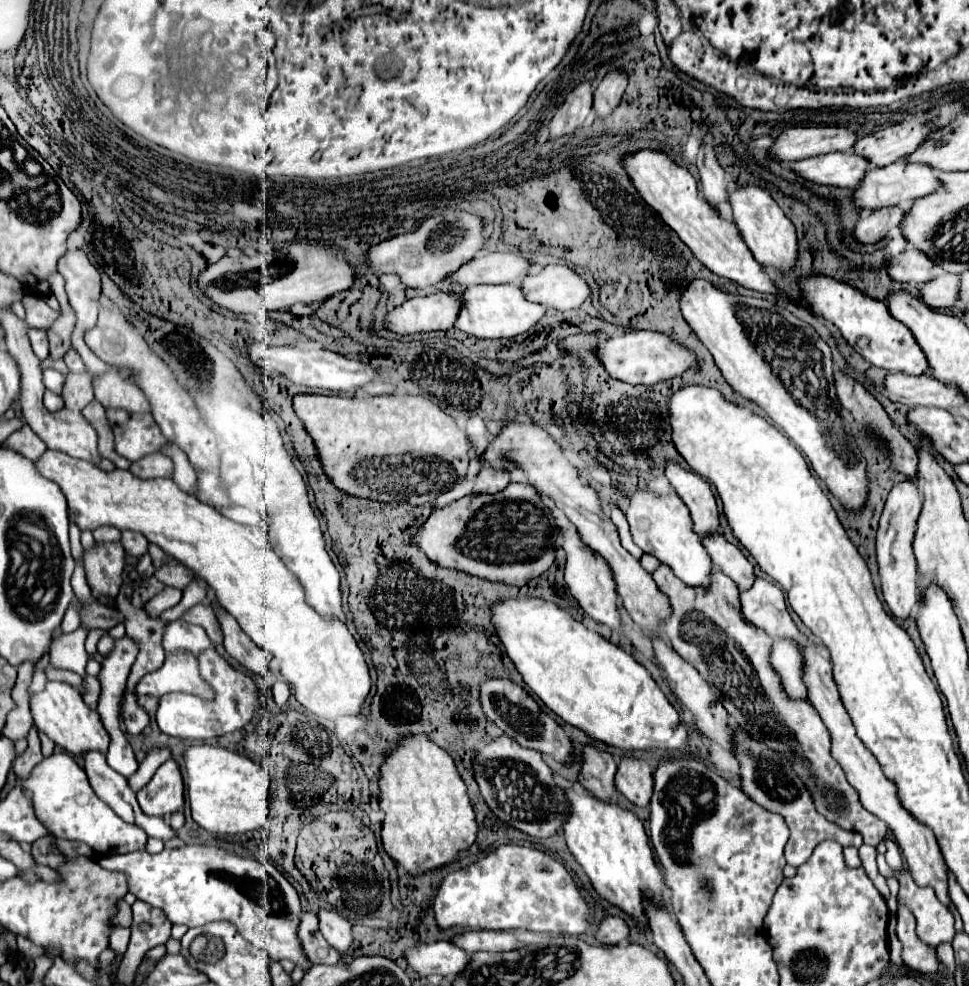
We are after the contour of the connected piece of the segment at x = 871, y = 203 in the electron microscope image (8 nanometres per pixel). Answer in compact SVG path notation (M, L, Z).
M897 161L887 167L871 169L865 175L865 181L855 191L855 203L865 209L877 209L877 207L898 206L910 209L919 197L925 197L929 193L935 193L941 189L941 179L935 175L935 169L927 163L905 163Z

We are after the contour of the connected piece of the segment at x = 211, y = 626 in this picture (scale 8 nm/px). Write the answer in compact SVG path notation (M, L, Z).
M203 603L195 605L193 609L189 609L189 611L183 615L183 619L185 619L187 623L191 623L191 625L203 627L205 633L209 635L209 639L211 639L215 645L219 645L219 643L223 641L223 633L221 633L221 629L219 629L219 625L217 625L217 617L215 617L215 613L213 613L207 605L203 605Z

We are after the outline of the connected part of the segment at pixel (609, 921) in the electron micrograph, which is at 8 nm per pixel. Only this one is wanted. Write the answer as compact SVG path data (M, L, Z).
M607 917L599 931L597 931L597 939L603 945L621 945L629 941L629 925L625 919L621 917Z

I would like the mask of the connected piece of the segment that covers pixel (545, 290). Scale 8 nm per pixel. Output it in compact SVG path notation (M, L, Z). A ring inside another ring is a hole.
M547 265L541 271L529 273L521 287L529 301L537 301L557 311L577 309L591 295L589 283L567 265Z

